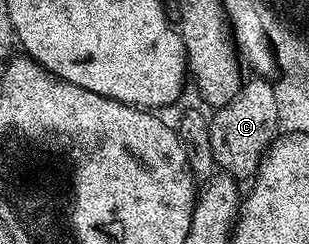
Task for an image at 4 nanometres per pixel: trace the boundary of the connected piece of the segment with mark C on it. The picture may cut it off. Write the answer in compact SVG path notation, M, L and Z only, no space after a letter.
M252 76L240 87L240 94L230 104L219 107L211 115L210 148L217 167L237 180L251 179L268 149L278 137L281 127L275 122L275 99L267 77Z

